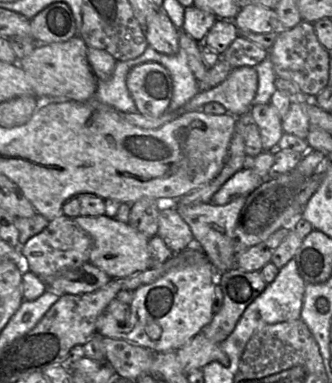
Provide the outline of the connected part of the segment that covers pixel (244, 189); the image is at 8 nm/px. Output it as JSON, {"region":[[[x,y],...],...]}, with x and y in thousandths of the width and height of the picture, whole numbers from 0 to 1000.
{"region":[[[747,431],[696,460],[633,522],[645,535],[678,535],[723,512],[747,512],[777,491],[789,465],[759,436]]]}

